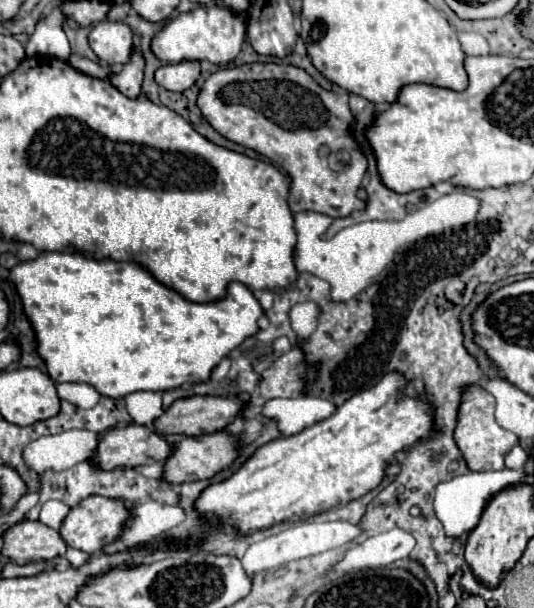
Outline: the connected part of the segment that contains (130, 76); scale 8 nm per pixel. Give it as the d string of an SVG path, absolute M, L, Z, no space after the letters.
M133 49L129 61L123 65L121 71L117 71L115 75L109 75L107 81L119 89L123 95L127 97L137 97L139 89L141 89L141 79L143 79L143 69L145 69L145 59L143 55Z

